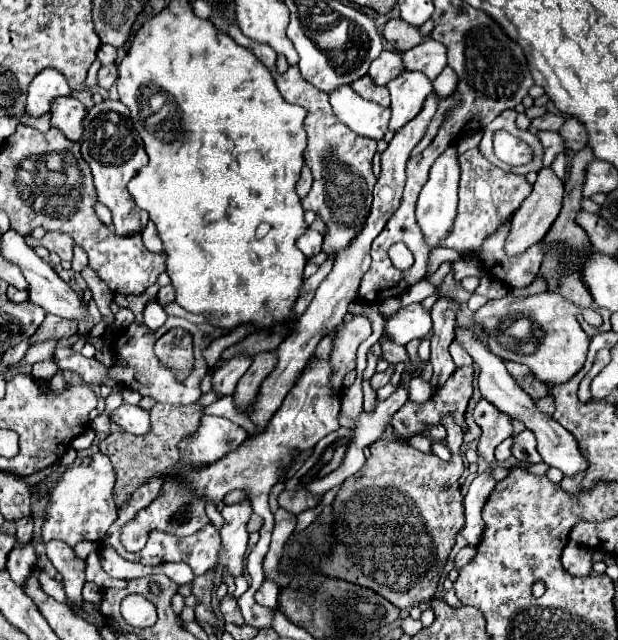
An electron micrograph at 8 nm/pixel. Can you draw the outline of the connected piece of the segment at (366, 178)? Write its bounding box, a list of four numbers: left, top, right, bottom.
[276,66,376,254]

